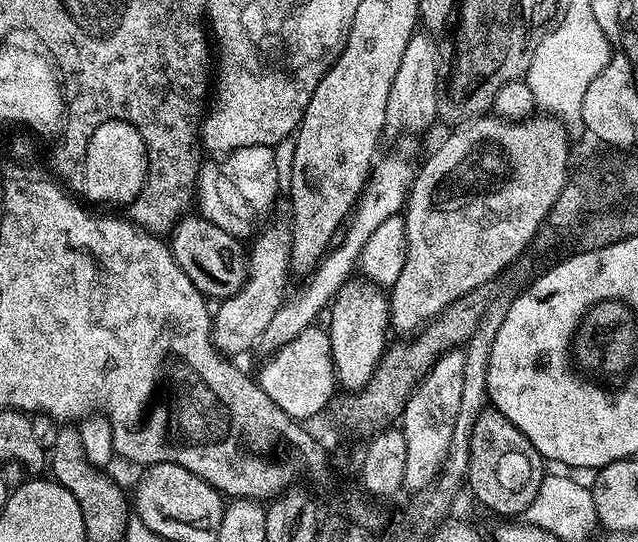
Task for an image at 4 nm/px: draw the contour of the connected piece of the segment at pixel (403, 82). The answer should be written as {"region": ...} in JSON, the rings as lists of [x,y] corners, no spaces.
{"region":[[[416,31],[411,35],[408,39],[408,47],[404,47],[404,59],[400,59],[400,68],[396,70],[396,79],[392,79],[392,91],[388,91],[388,111],[386,112],[386,129],[389,132],[394,133],[422,133],[426,128],[429,127],[433,121],[437,122],[439,120],[438,115],[438,67],[439,67],[439,59],[438,59],[438,49],[434,46],[434,40],[430,38],[429,33],[425,31]]]}

